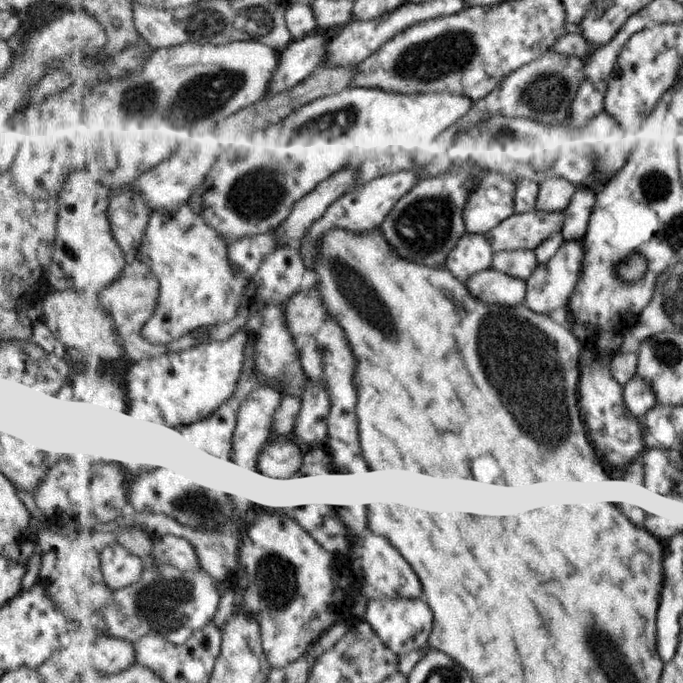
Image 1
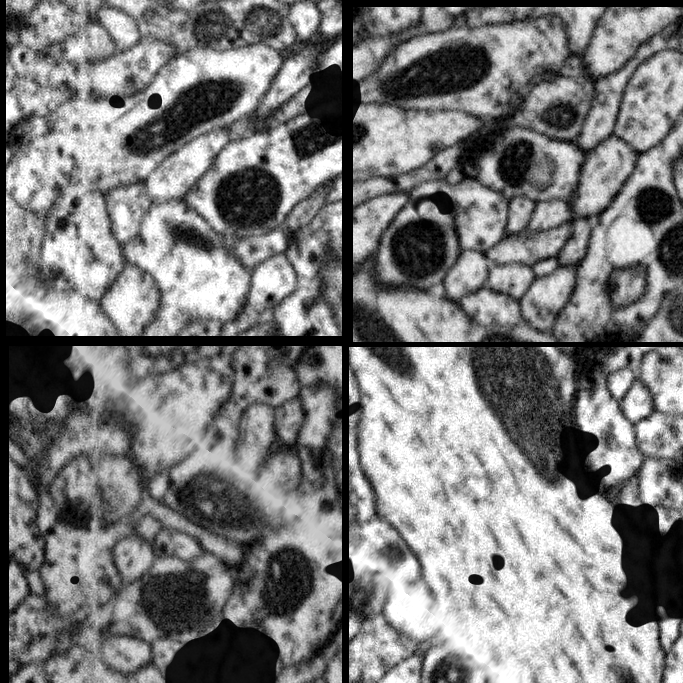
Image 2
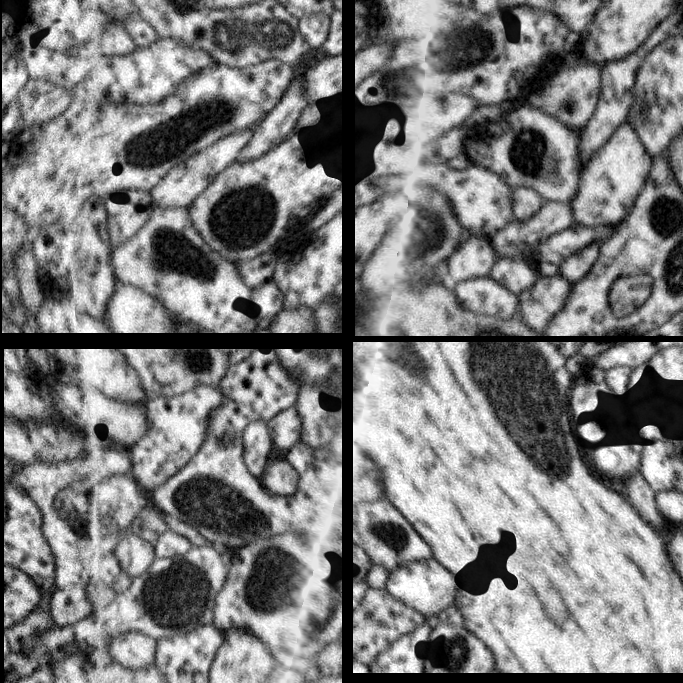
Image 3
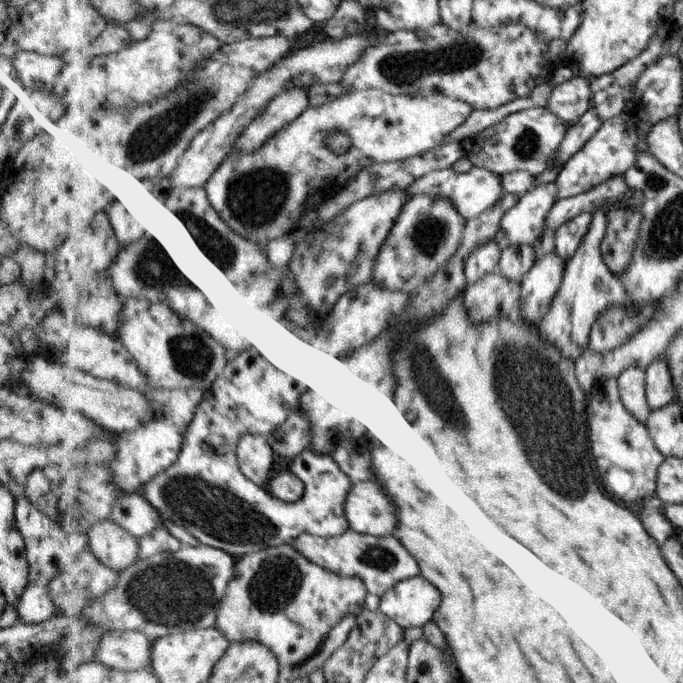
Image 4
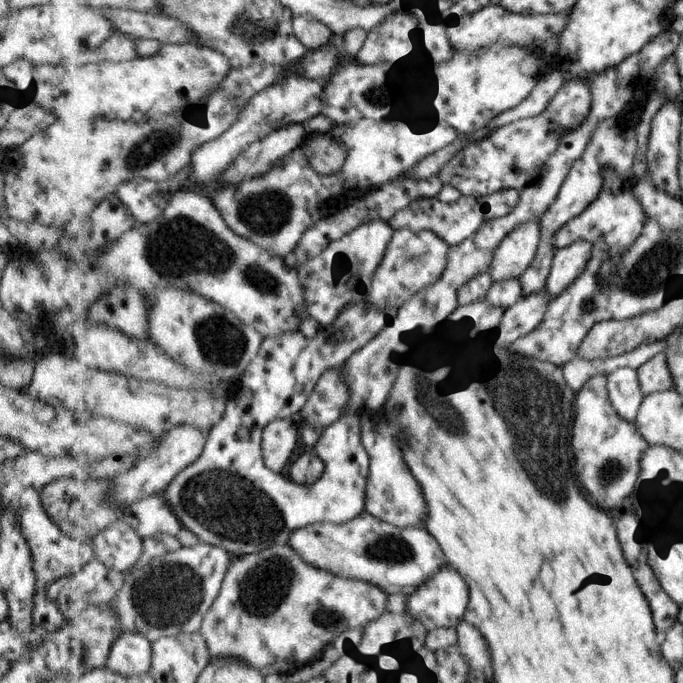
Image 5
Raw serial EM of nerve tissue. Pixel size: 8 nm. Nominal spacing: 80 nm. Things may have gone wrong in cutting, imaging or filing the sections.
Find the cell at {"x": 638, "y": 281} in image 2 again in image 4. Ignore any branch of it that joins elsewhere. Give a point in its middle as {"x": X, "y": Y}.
{"x": 622, "y": 203}

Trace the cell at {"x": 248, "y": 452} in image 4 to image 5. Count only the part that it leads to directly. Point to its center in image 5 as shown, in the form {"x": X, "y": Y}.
{"x": 280, "y": 439}

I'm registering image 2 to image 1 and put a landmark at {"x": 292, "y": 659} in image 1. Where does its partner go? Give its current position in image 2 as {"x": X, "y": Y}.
{"x": 302, "y": 650}

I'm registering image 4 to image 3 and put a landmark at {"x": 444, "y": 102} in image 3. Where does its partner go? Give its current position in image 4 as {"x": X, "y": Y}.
{"x": 449, "y": 106}

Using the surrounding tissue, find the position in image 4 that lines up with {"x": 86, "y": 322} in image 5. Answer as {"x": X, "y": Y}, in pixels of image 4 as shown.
{"x": 76, "y": 334}

